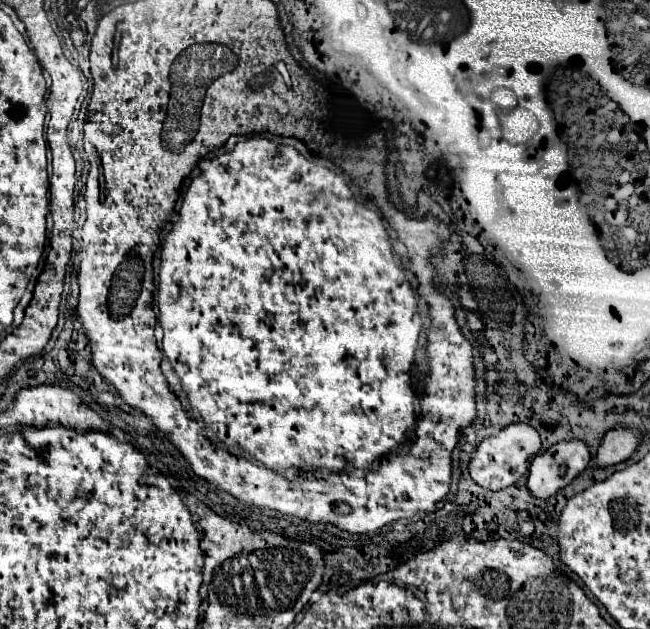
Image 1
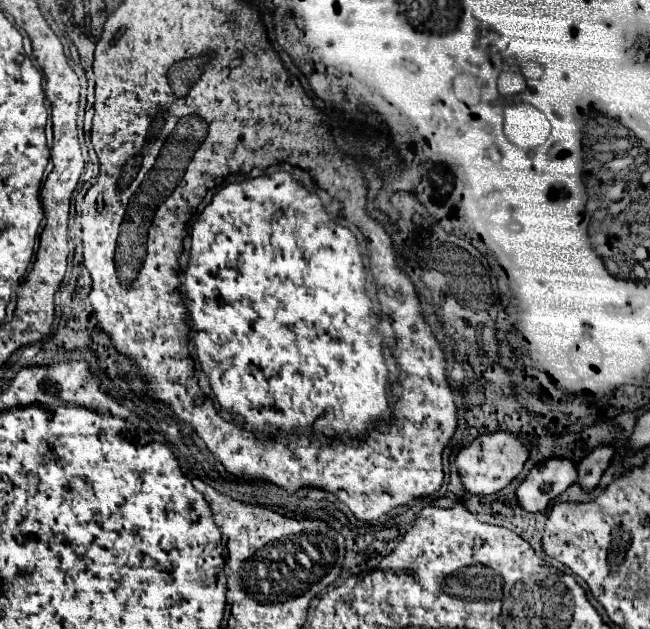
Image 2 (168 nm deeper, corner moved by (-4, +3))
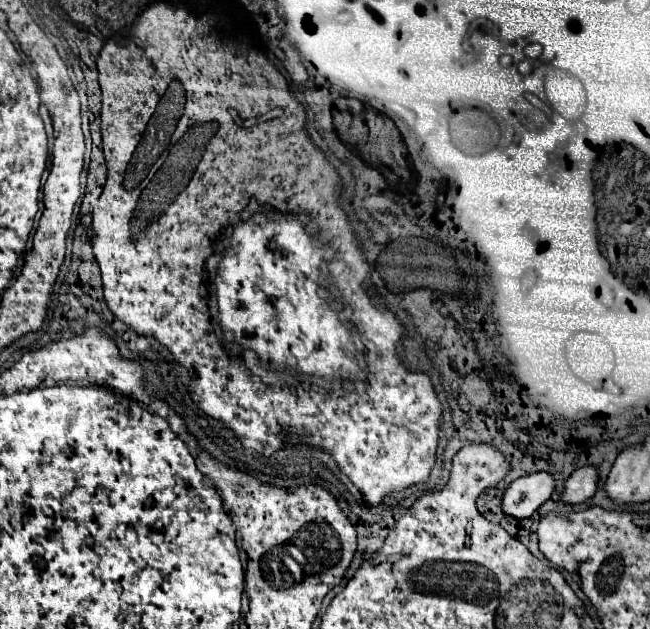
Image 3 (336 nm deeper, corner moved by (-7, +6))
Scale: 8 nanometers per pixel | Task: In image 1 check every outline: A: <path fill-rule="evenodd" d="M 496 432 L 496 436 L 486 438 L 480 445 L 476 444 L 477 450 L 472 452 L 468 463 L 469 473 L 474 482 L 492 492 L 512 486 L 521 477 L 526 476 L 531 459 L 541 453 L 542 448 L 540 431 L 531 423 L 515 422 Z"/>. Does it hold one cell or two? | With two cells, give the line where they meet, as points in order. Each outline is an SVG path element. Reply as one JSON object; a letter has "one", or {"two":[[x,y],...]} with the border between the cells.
{"A":"one"}

